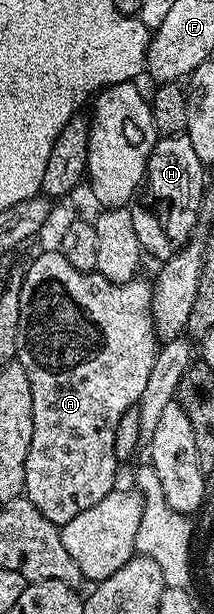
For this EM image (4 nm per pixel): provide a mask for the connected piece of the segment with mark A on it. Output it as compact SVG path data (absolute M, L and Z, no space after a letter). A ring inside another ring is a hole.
M55 248L48 254L37 255L32 260L23 282L21 281L21 324L17 336L17 361L21 368L25 368L25 376L29 376L29 388L33 392L33 444L29 444L29 456L25 456L25 496L35 505L37 512L41 512L41 516L45 516L45 520L49 520L54 526L62 528L87 508L101 503L105 496L109 496L111 491L116 489L115 473L121 470L121 463L113 452L113 435L117 432L121 416L125 416L131 406L138 406L161 347L155 334L155 317L151 314L152 289L152 283L148 279L146 282L143 276L130 278L127 282L110 282L98 272L73 268L73 264L69 264L63 253Z

